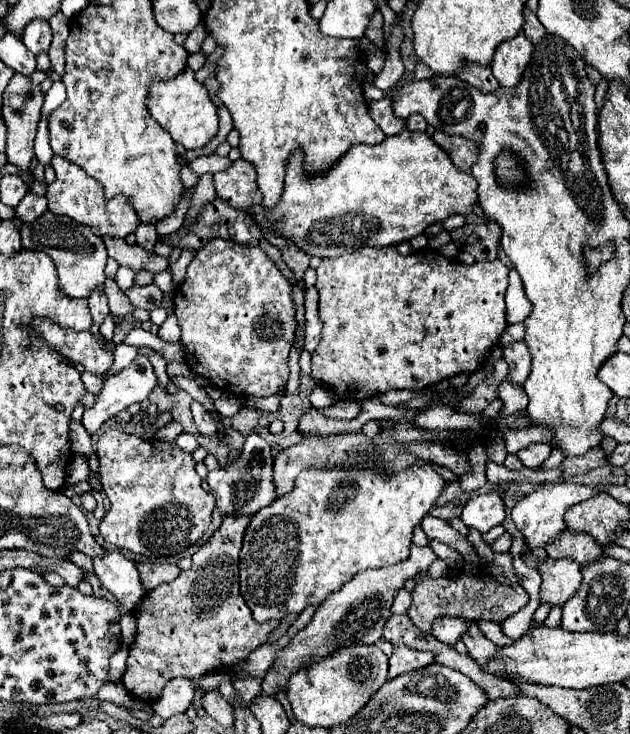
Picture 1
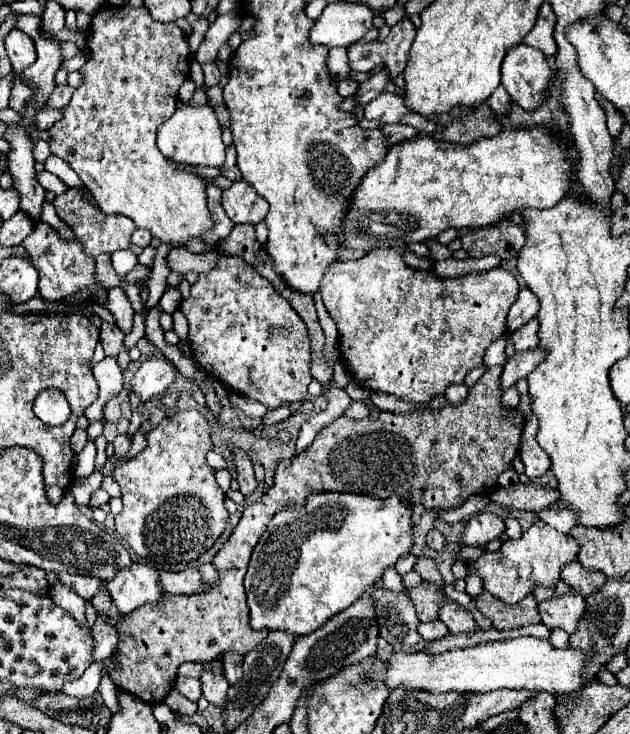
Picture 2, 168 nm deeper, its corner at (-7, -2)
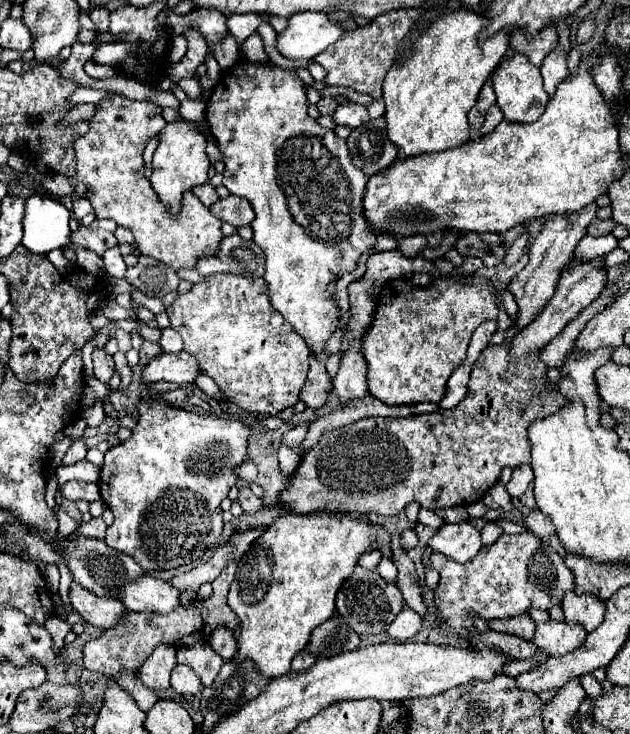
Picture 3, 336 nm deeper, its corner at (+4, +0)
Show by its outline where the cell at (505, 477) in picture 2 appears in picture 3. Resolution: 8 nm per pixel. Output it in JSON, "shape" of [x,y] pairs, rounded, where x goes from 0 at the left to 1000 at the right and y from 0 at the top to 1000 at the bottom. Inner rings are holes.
{"shape":[[[789,657],[789,659],[770,673],[767,684],[770,684],[776,692],[786,692],[786,695],[802,695],[802,698],[814,695],[811,676],[808,676],[805,665],[802,665],[795,657]]]}

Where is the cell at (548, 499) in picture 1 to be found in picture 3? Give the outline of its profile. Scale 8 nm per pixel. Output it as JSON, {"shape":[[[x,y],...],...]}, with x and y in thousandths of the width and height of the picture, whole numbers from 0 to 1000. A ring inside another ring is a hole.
{"shape":[[[840,722],[814,730],[795,728],[786,741],[767,744],[763,752],[738,768],[729,768],[700,752],[684,752],[684,771],[700,782],[697,798],[690,801],[697,839],[706,845],[710,861],[725,864],[732,872],[751,858],[748,837],[779,845],[837,837],[840,828],[871,831],[875,826],[890,823],[890,812],[900,804],[913,801],[910,779],[897,771],[894,760]]]}

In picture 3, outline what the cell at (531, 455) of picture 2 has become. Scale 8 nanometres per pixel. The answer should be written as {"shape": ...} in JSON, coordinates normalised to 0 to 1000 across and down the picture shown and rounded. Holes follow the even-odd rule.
{"shape":[[[827,632],[827,635],[814,638],[814,649],[811,649],[808,659],[805,659],[808,673],[811,676],[827,676],[837,668],[843,654],[846,654],[846,638],[840,632]]]}

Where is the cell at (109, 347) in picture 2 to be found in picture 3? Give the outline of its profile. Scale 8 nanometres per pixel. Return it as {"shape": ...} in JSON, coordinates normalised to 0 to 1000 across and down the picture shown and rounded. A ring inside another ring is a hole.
{"shape":[[[151,474],[148,477],[148,496],[151,496],[151,515],[157,515],[160,520],[173,523],[173,515],[179,510],[179,485],[170,482],[163,474]]]}

